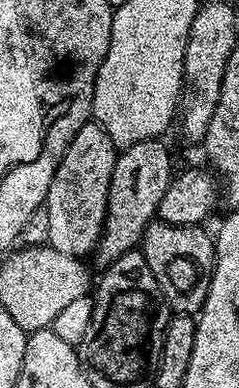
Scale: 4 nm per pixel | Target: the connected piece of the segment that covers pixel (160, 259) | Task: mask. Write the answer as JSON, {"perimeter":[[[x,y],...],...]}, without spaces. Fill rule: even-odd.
{"perimeter":[[[153,220],[147,226],[141,243],[141,253],[149,264],[153,276],[157,276],[157,284],[161,284],[161,292],[165,296],[167,305],[176,314],[198,315],[199,309],[205,304],[205,296],[209,296],[209,284],[215,267],[215,239],[203,231],[202,225],[178,226],[168,222]]]}

